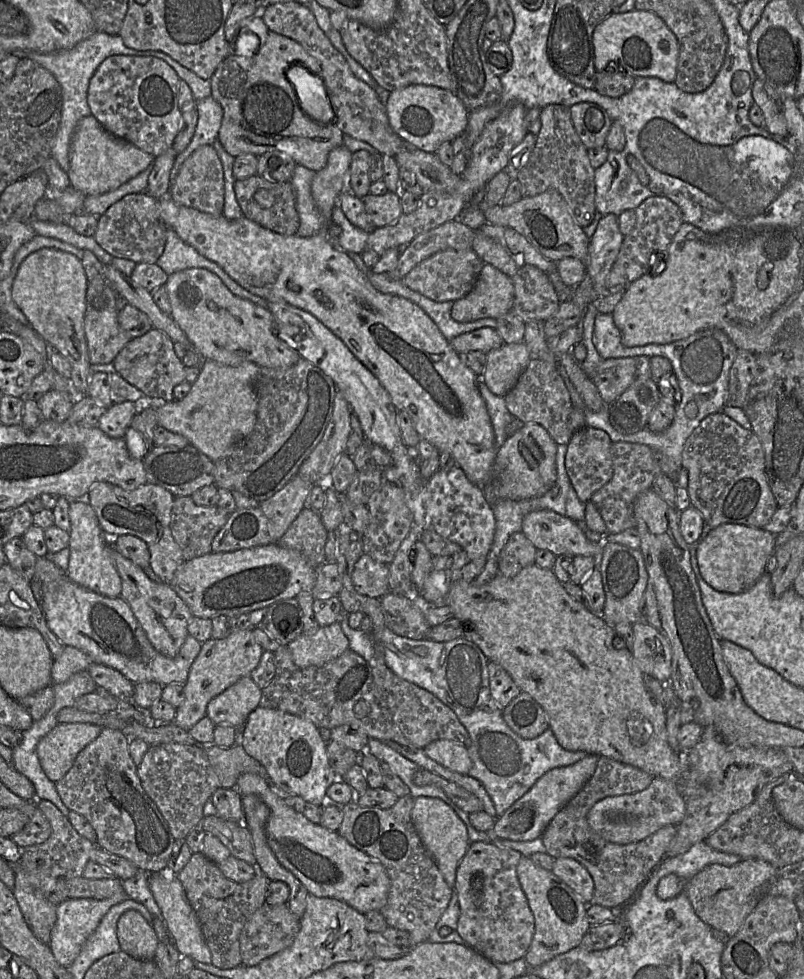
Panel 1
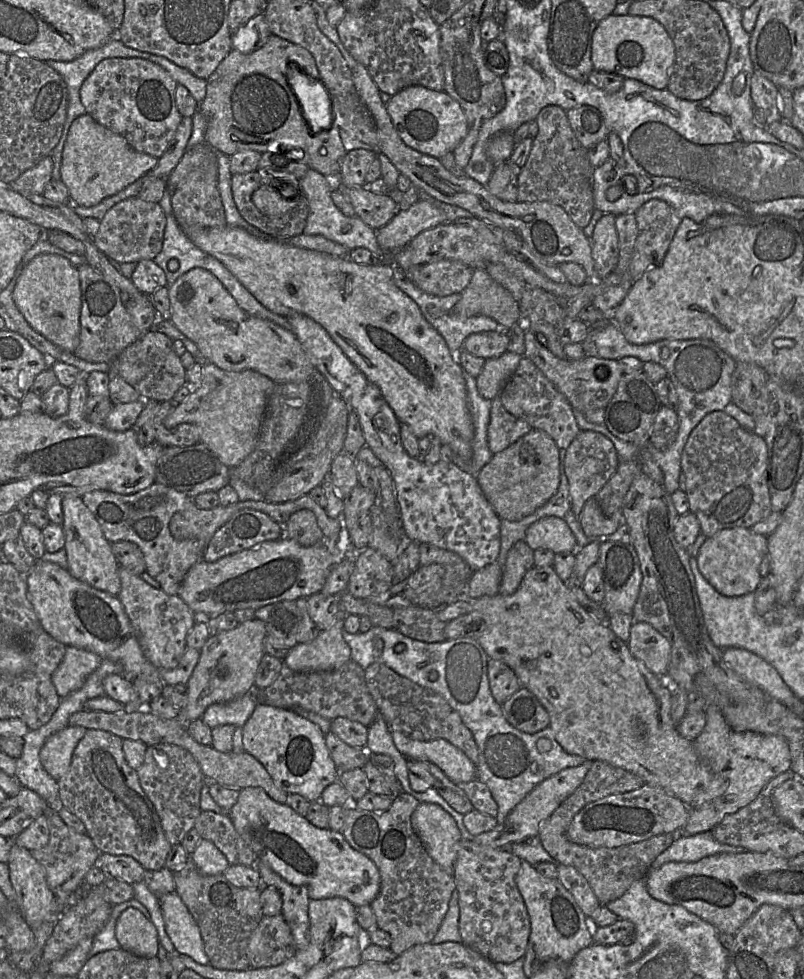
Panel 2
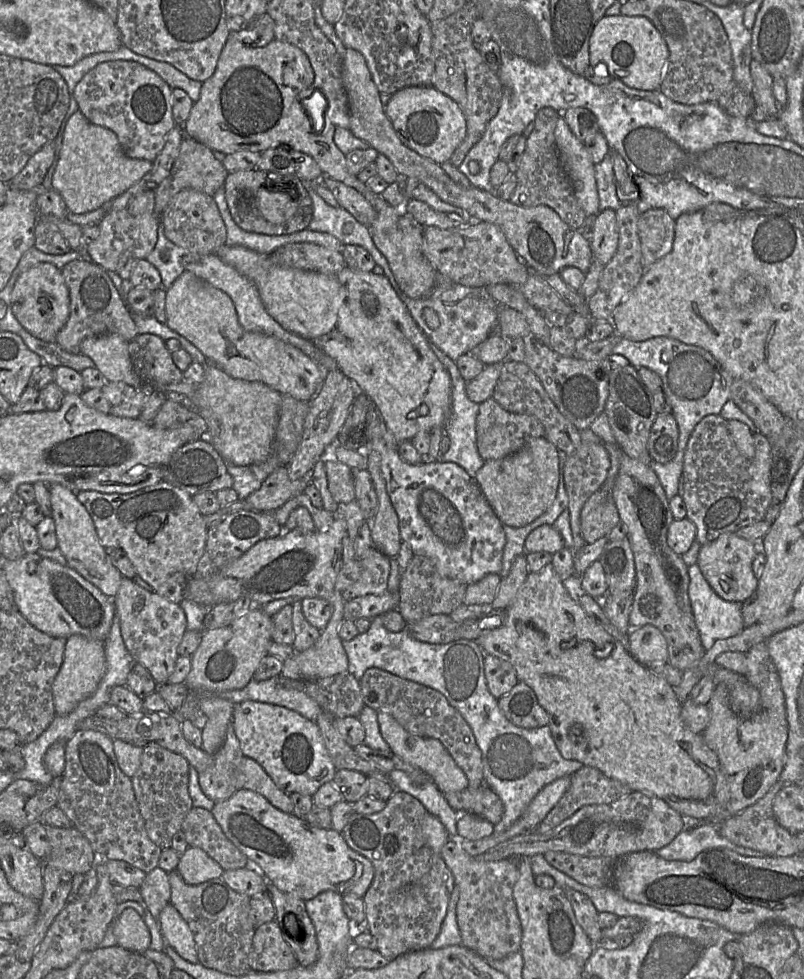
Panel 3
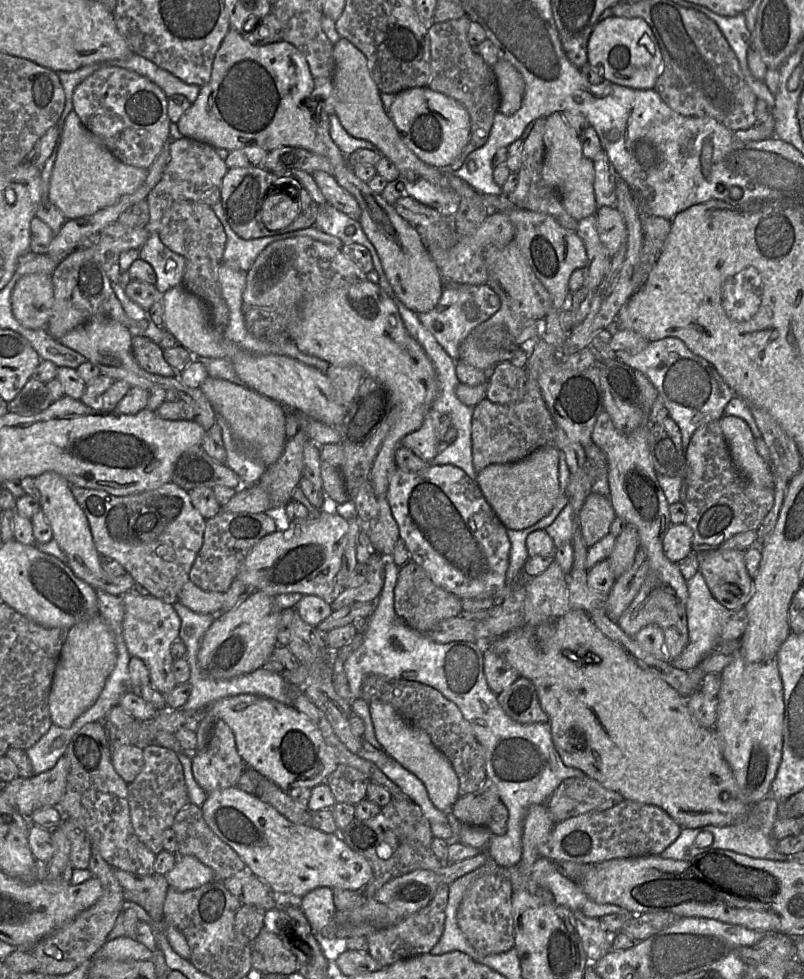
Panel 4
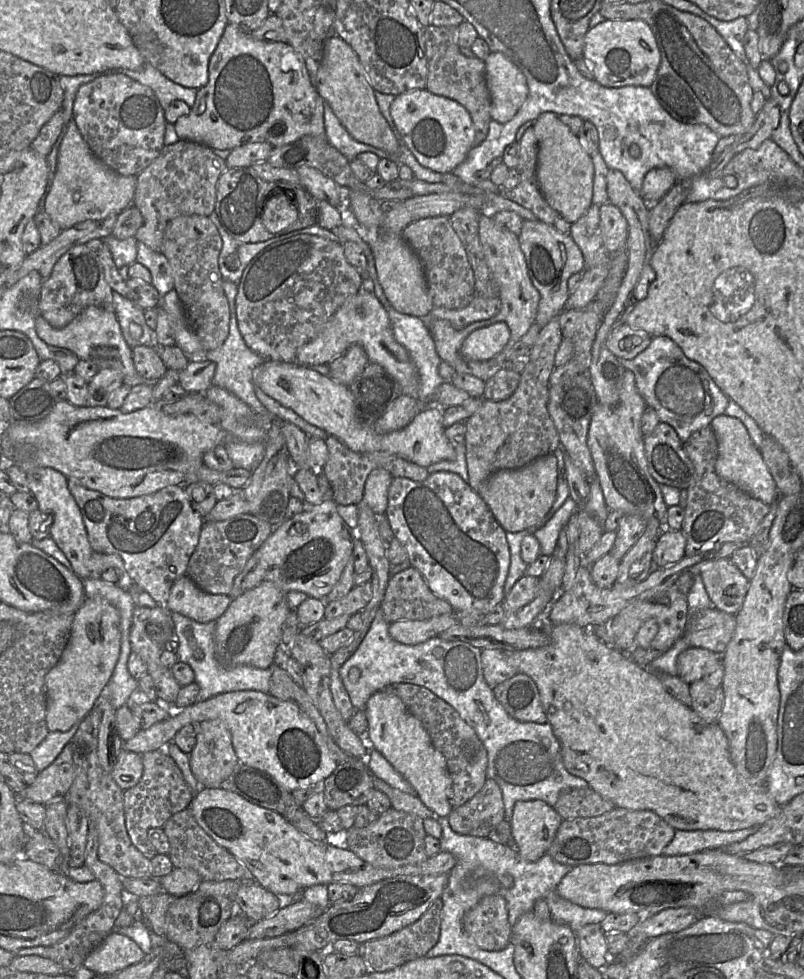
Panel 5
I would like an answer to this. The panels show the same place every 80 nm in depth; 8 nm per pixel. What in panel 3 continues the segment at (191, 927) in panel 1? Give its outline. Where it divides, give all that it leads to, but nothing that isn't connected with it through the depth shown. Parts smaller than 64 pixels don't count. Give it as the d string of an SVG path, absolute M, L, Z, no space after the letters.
M167 904L159 917L159 927L167 944L185 960L199 963L193 933L178 910Z

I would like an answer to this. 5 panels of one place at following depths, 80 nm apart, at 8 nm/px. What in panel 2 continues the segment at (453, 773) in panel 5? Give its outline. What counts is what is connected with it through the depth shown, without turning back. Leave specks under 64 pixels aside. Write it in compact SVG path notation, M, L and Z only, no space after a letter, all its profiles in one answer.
M375 662L365 669L365 681L379 715L384 718L390 730L399 731L418 741L444 739L477 765L479 751L472 733L462 722L458 712L441 695L397 674L381 662Z

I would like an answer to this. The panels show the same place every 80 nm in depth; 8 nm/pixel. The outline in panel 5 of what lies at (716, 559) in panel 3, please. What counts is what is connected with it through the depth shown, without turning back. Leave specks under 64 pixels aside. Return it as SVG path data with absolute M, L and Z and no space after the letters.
M724 558L706 565L700 576L713 608L736 615L750 586L743 573L729 558Z

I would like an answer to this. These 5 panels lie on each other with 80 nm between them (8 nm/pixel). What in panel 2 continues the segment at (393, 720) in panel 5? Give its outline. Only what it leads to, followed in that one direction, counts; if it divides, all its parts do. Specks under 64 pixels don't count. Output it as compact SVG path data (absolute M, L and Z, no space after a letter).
M392 730L391 737L408 760L436 765L453 783L467 783L476 778L476 766L460 749L444 739L418 741Z

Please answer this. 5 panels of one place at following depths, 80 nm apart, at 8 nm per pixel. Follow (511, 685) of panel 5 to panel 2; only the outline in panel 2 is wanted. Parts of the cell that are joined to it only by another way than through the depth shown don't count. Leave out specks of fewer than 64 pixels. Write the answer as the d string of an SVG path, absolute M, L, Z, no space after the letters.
M522 686L501 704L501 708L509 724L521 732L534 734L549 726L550 718L545 708Z

